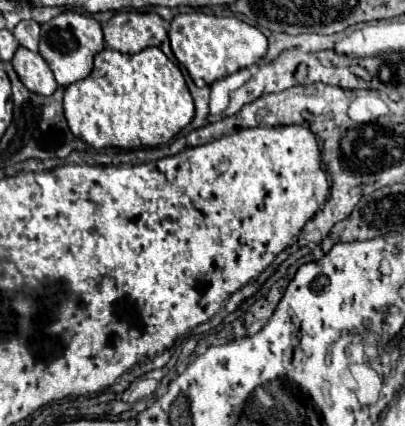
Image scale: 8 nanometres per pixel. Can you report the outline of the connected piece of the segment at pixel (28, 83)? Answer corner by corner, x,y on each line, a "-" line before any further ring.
20,46
12,58
12,66
20,82
34,94
50,96
58,88
50,66
38,52
30,52
28,48

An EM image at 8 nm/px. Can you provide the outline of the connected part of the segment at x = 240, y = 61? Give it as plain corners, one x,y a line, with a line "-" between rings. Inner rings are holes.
204,12
178,14
172,20
168,37
176,60
188,70
198,88
210,86
214,80
258,64
268,50
268,40
258,28
234,16
208,16

